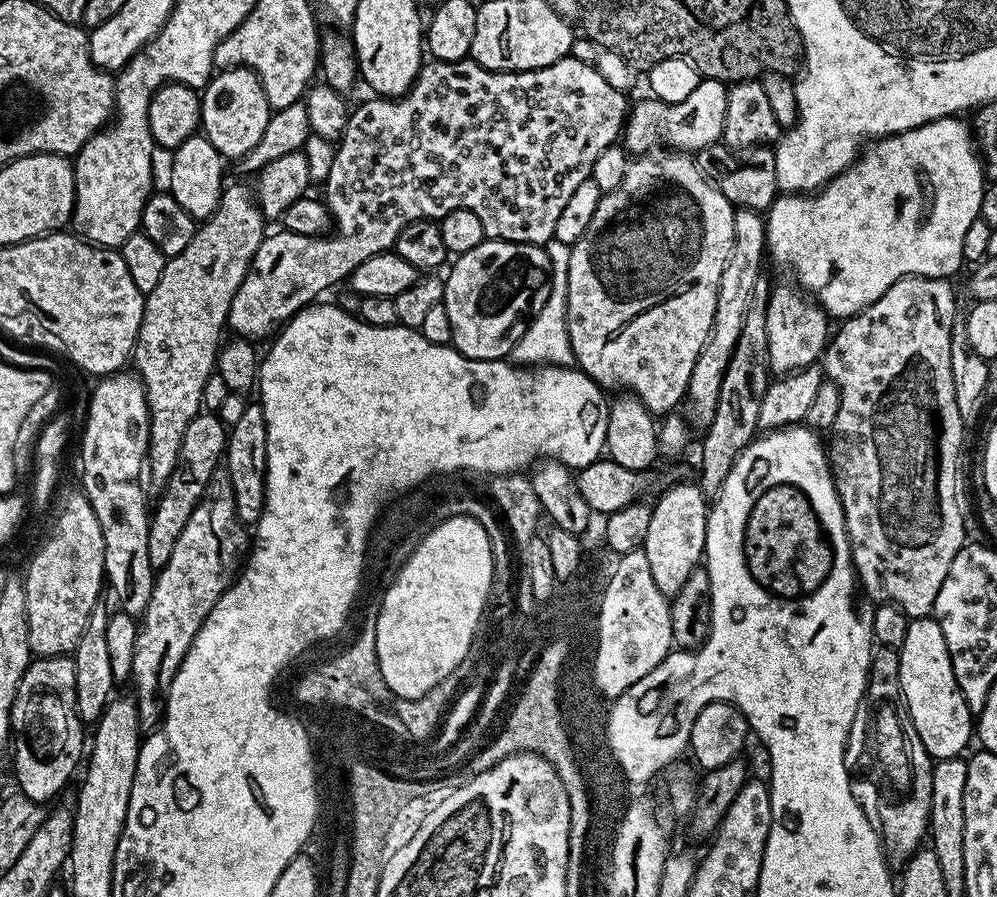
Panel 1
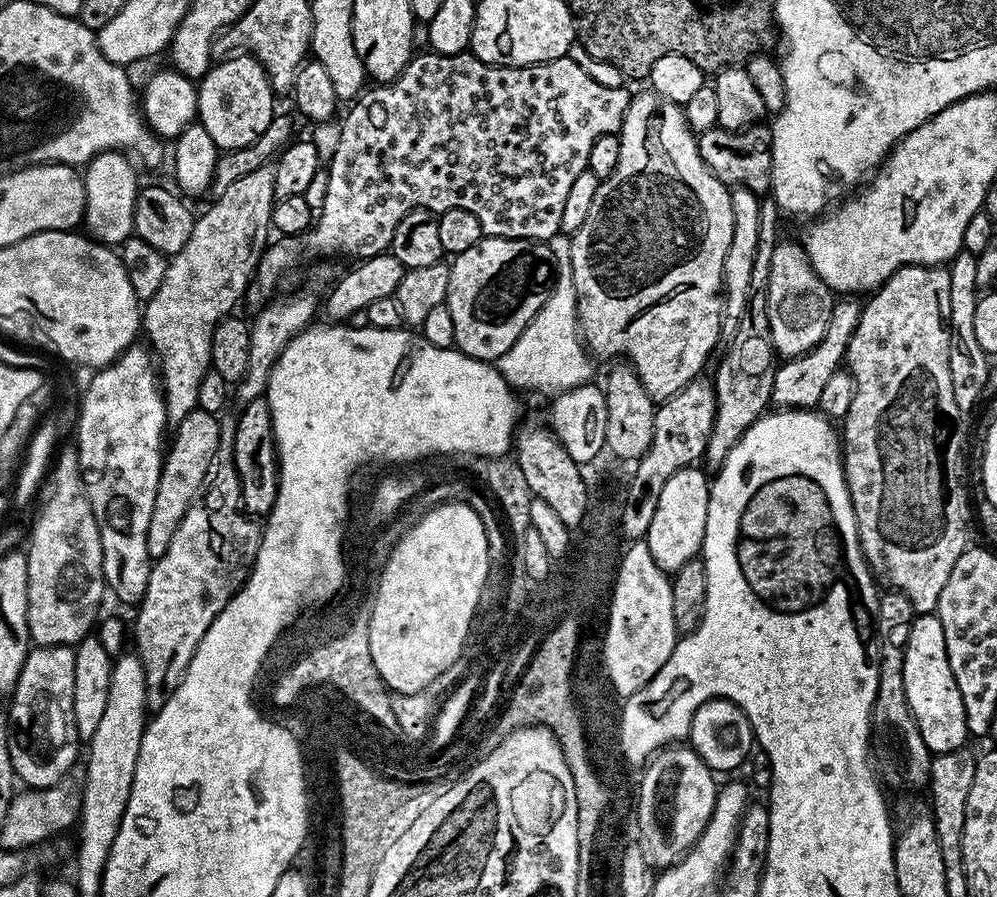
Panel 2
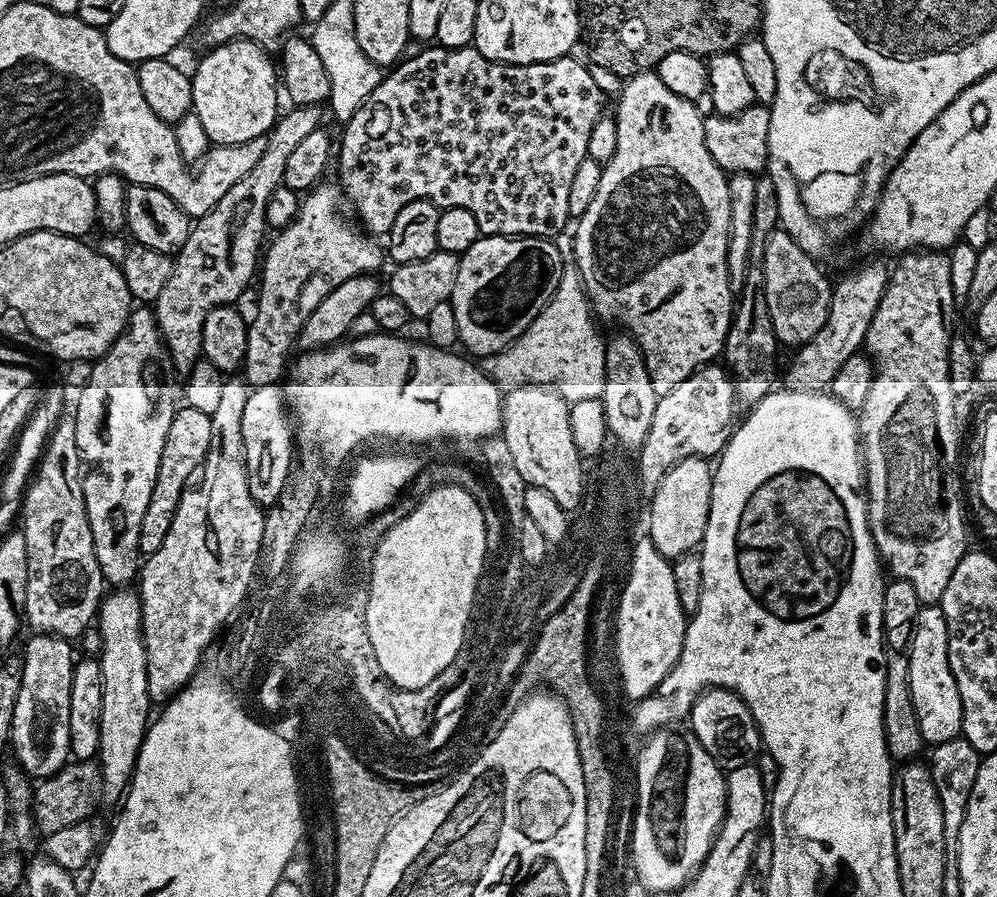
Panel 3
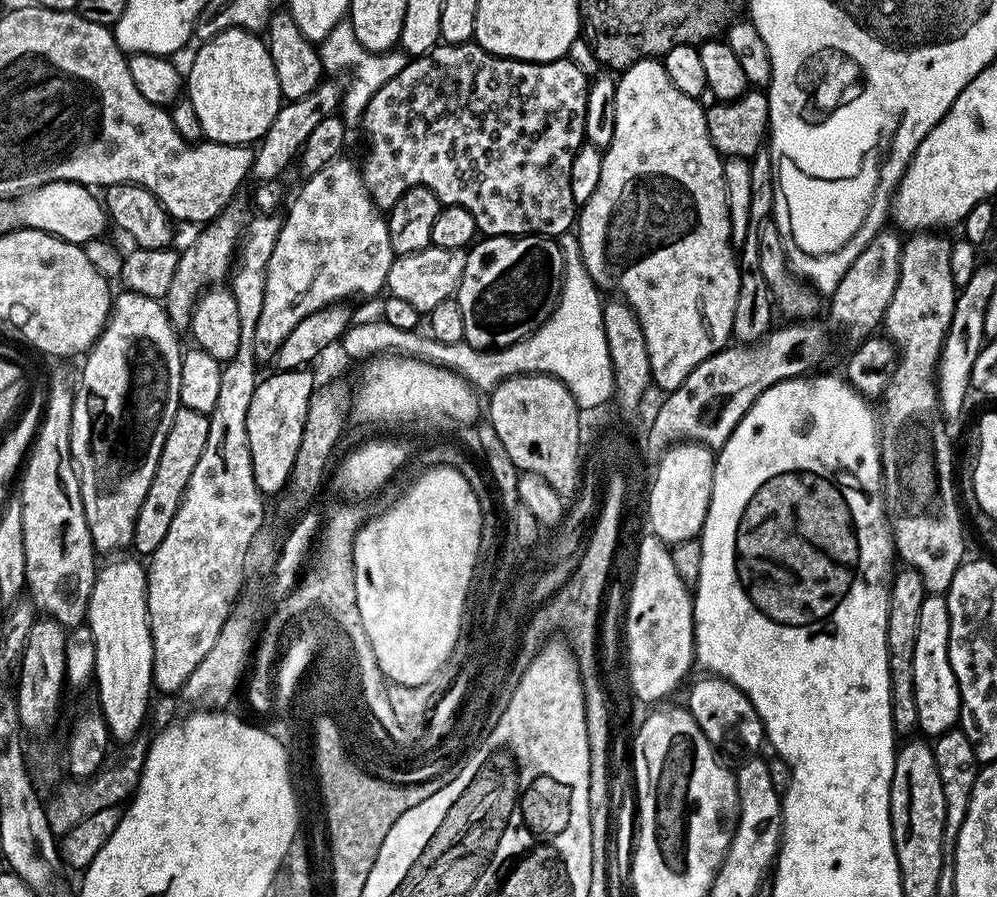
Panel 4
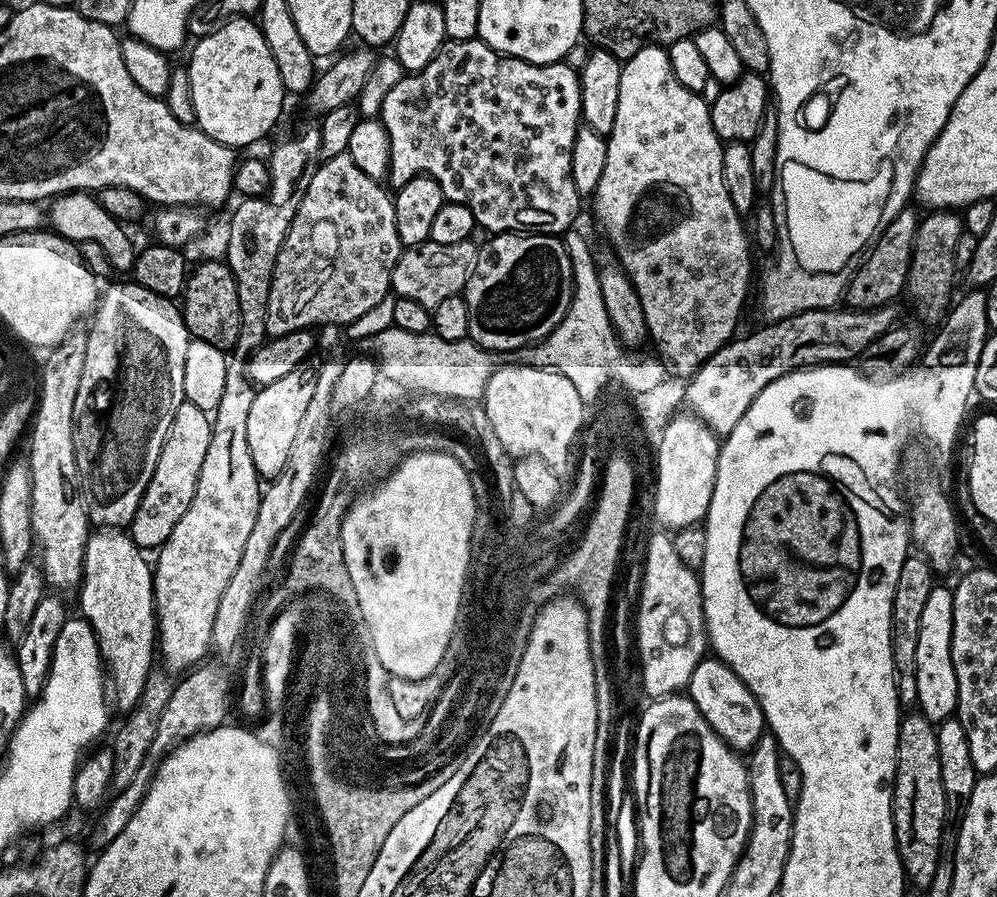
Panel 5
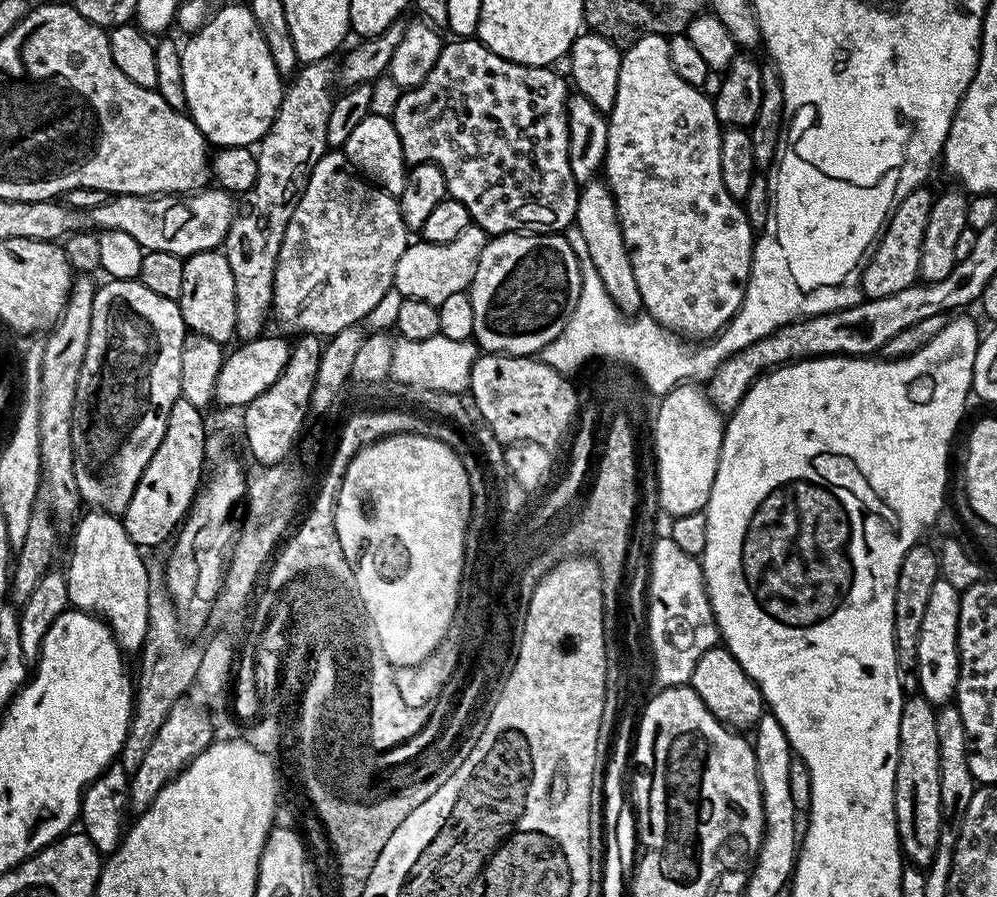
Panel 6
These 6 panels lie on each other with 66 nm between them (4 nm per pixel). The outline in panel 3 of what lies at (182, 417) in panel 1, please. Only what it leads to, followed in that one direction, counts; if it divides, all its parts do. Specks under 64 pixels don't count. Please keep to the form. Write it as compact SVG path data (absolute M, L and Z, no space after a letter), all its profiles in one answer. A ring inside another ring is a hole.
M301 104L289 107L289 112L279 117L272 125L271 132L267 133L268 141L266 150L262 150L262 158L258 158L258 163L250 169L250 174L246 178L241 178L239 182L234 182L230 190L226 190L226 195L210 210L210 214L199 217L193 223L190 230L190 238L186 238L186 246L176 253L172 261L172 273L167 280L162 294L154 301L154 315L156 325L160 331L164 345L168 347L168 353L172 359L172 367L177 373L187 374L188 371L202 358L202 322L206 322L206 314L210 314L212 308L222 308L232 306L237 303L236 299L248 288L248 283L258 272L258 265L262 260L262 245L265 243L264 232L266 233L266 202L284 183L286 174L286 161L290 159L290 154L294 151L309 134L314 134L314 130L321 127L320 111L321 105L311 104L302 106Z

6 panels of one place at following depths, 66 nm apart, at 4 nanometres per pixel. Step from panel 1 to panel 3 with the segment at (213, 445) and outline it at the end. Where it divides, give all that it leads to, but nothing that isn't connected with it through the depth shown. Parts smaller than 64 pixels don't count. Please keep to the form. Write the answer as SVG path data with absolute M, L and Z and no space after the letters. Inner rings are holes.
M187 406L177 407L170 422L170 430L166 430L166 442L162 442L162 458L158 458L158 478L154 478L150 506L146 506L142 530L138 533L138 546L145 557L154 554L154 550L162 546L166 533L170 530L170 522L174 522L174 514L185 488L189 487L190 481L199 473L204 463L206 450L210 450L210 416L202 414L202 410Z

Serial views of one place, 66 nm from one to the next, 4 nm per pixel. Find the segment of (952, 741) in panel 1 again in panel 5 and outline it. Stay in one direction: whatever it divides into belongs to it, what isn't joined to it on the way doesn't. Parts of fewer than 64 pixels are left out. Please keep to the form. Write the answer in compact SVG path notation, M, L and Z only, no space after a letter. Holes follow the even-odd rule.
M934 586L926 597L926 607L922 609L922 622L918 626L918 694L916 704L927 720L939 722L949 719L956 711L958 682L952 661L952 588Z

